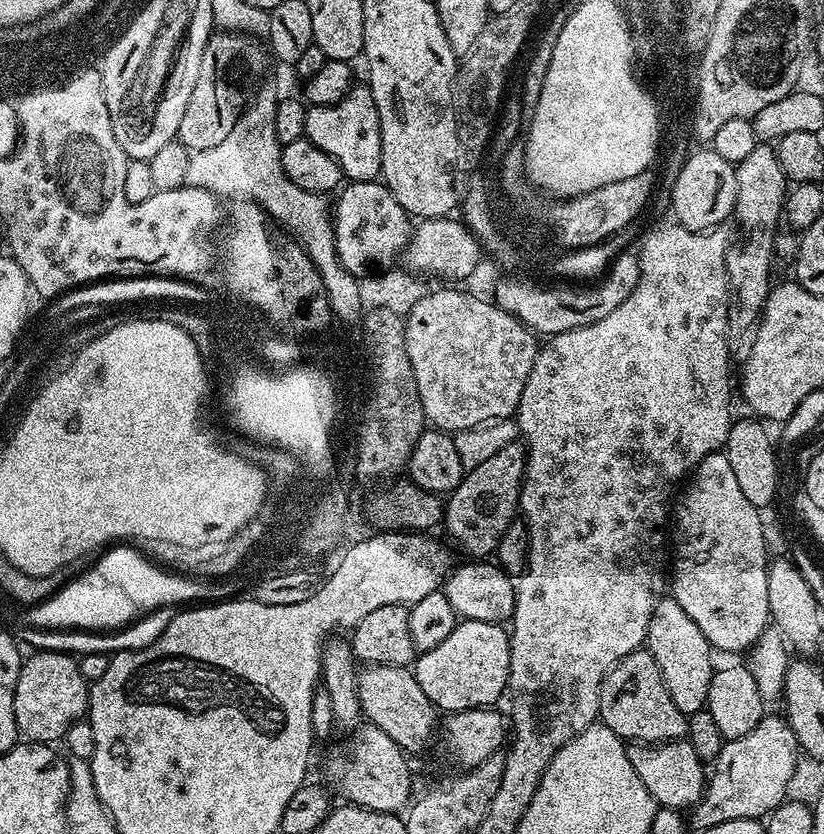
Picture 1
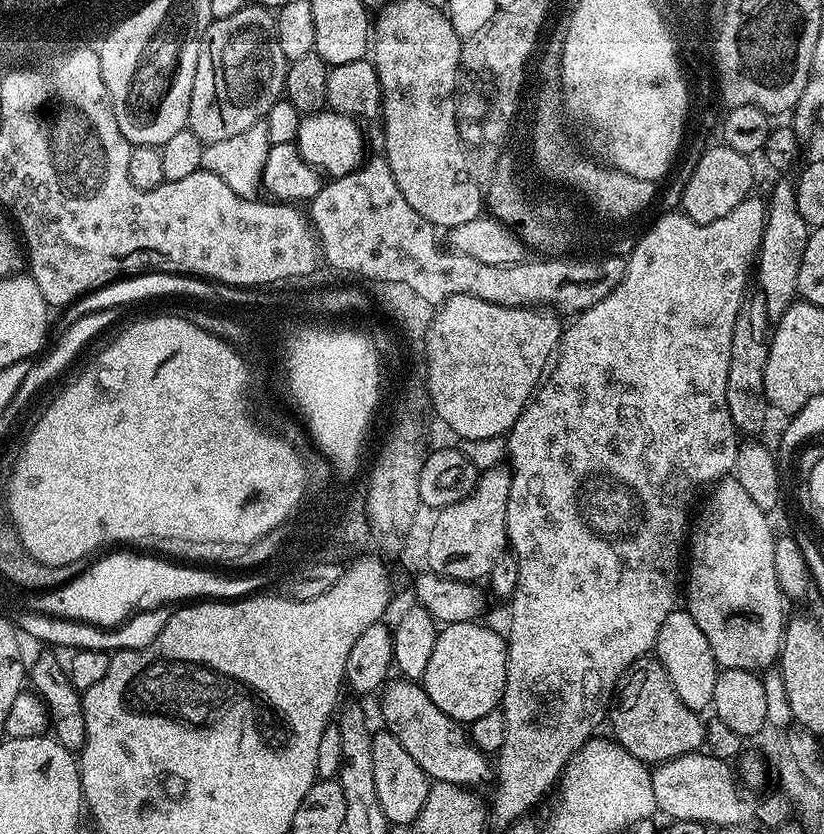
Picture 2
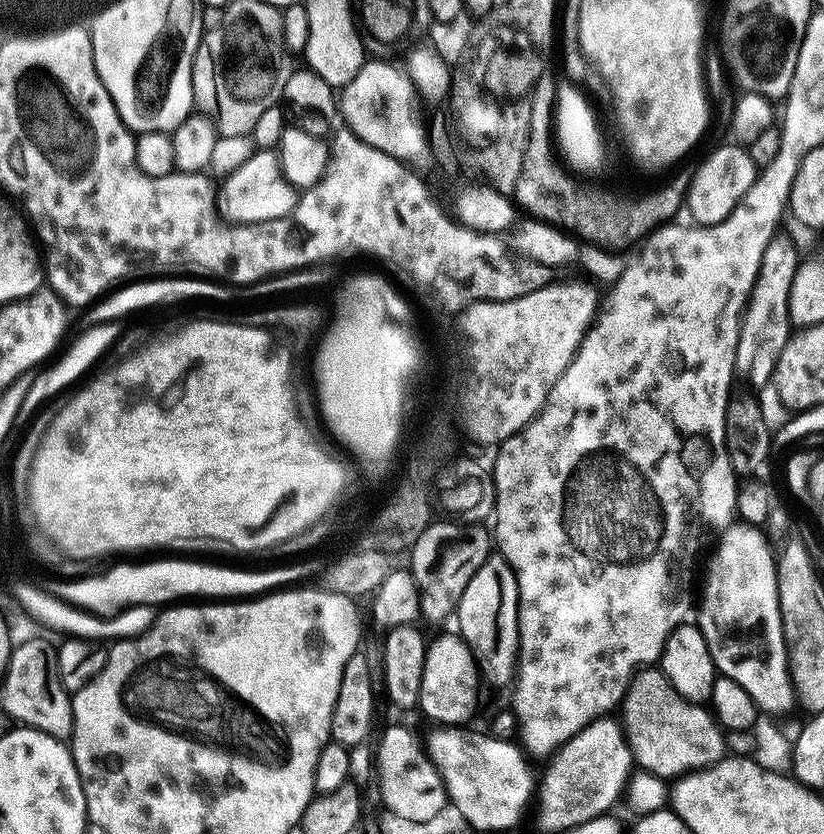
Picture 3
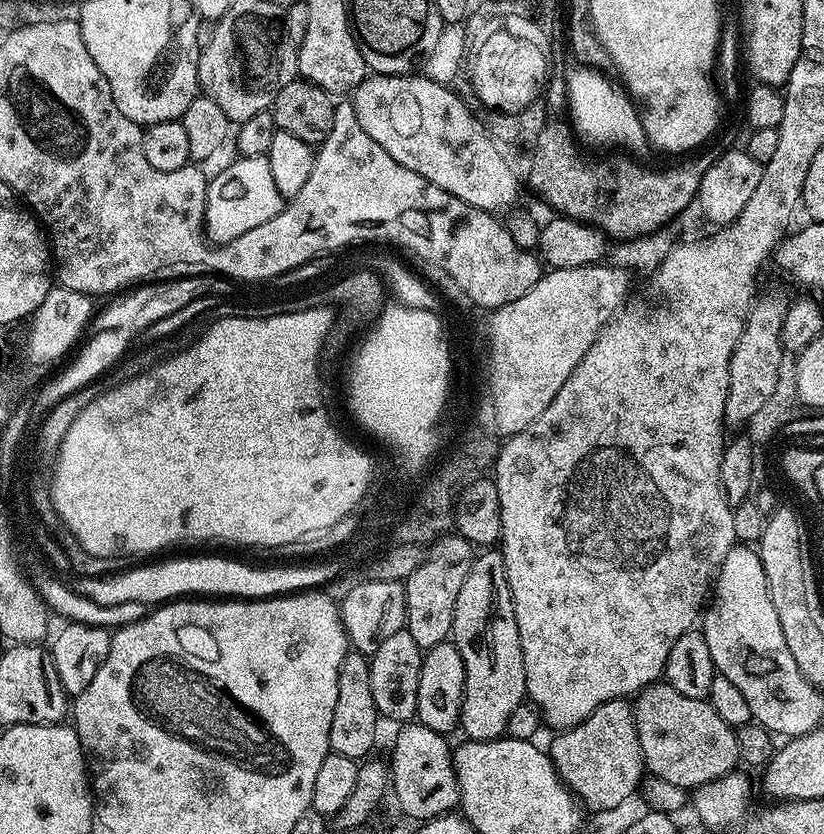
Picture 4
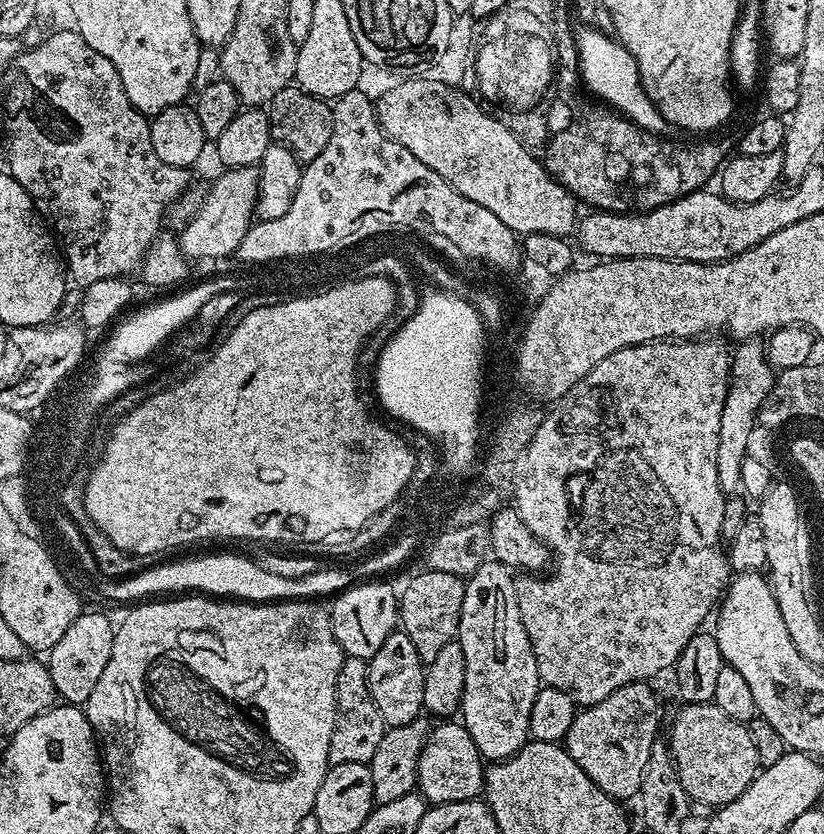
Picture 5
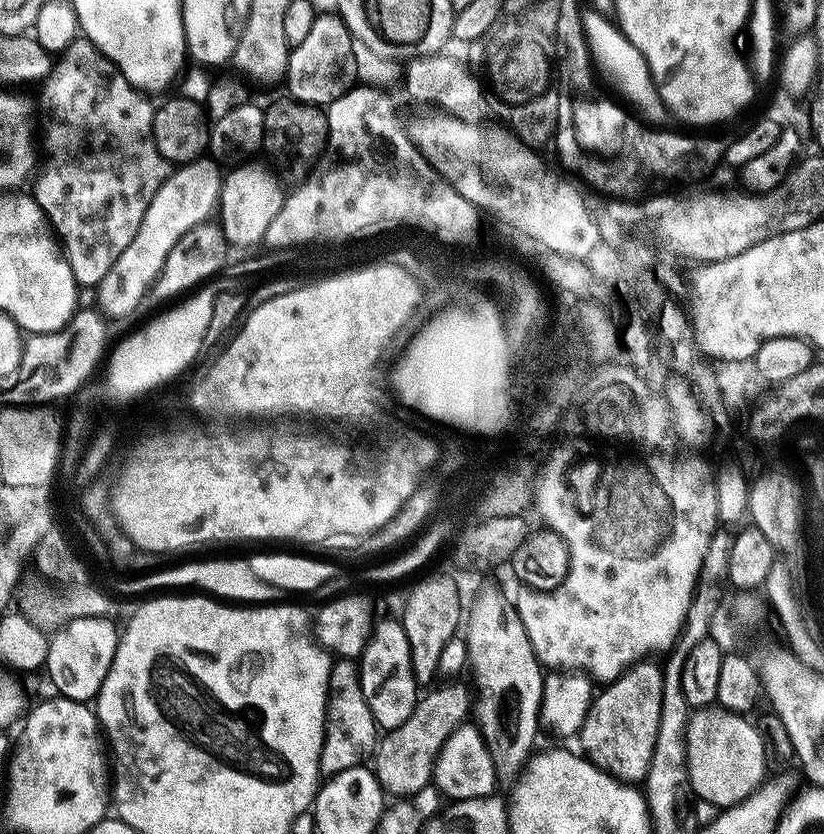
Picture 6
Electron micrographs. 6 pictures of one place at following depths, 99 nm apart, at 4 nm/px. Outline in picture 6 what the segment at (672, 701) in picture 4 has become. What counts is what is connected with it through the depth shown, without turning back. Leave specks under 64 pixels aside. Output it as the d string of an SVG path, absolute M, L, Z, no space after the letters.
M709 706L693 711L684 733L687 783L701 801L710 802L717 809L732 808L748 796L761 791L766 773L764 743L759 727L744 714L729 712L727 708Z

